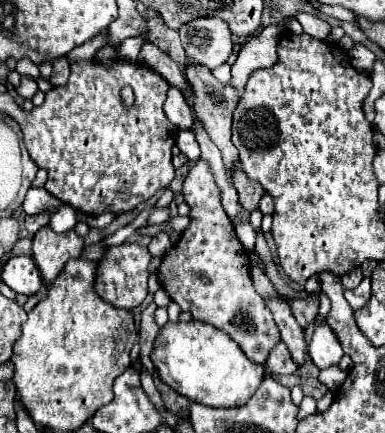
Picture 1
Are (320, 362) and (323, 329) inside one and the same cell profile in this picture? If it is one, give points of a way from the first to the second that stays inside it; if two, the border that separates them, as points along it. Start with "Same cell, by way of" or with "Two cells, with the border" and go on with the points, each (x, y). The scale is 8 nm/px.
Same cell, by way of (320, 346)

